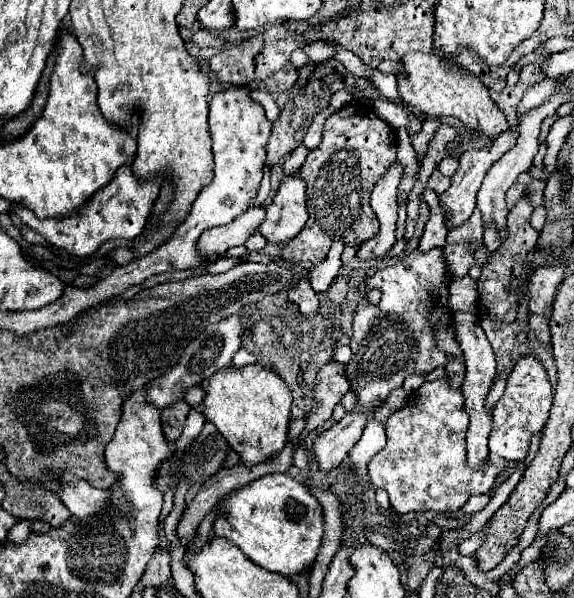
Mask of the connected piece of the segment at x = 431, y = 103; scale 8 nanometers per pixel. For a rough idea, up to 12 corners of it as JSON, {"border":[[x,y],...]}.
{"border":[[406,54],[400,98],[494,138],[506,128],[482,80],[452,60]]}

